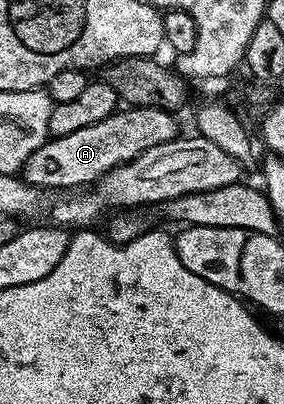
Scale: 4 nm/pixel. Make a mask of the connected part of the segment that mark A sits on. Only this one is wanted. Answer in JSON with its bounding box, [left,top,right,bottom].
[21,107,180,189]

